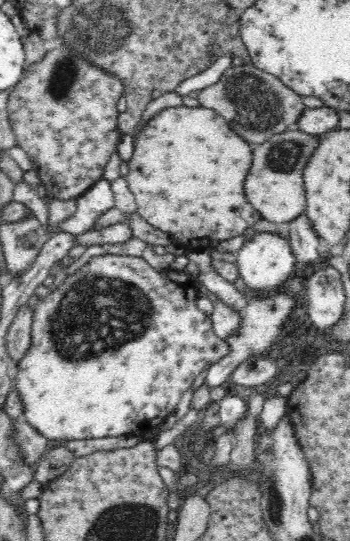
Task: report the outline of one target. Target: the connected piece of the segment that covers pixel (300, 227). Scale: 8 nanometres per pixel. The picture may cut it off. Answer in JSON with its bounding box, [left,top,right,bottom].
[285,212,319,266]

